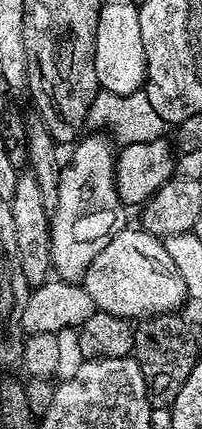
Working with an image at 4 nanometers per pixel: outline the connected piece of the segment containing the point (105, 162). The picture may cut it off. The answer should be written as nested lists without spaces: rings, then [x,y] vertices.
[[[87,136],[76,146],[71,165],[62,169],[58,192],[53,197],[55,212],[53,208],[49,216],[51,268],[61,280],[82,281],[93,258],[125,227],[125,205],[115,185],[117,152],[111,149],[112,141],[103,136]]]

